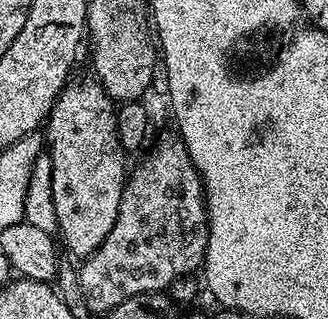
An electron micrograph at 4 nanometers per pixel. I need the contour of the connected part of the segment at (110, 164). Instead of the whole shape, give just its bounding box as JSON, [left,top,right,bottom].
[46,84,126,260]

